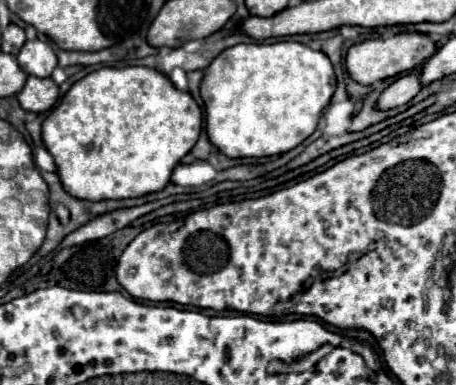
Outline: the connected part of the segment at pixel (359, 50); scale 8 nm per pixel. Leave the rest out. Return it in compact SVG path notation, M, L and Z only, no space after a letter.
M404 31L385 40L383 37L377 37L354 44L346 54L346 70L352 76L352 80L368 86L384 78L394 78L402 72L412 72L416 66L428 60L436 50L438 50L436 42L432 42L430 36L420 32Z

